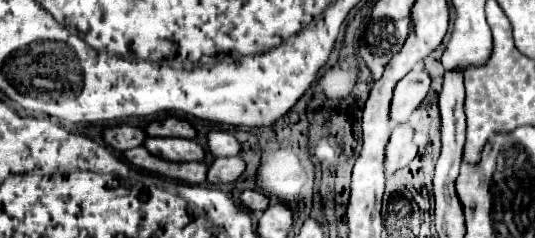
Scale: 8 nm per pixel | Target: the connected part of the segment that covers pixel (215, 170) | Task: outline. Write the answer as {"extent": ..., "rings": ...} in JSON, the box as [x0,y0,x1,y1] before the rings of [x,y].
{"extent":[206,156,246,184],"rings":[[[232,156],[232,158],[214,158],[214,162],[210,164],[210,168],[206,172],[206,180],[210,184],[234,182],[244,172],[244,168],[246,166],[244,166],[244,162],[238,156]]]}

